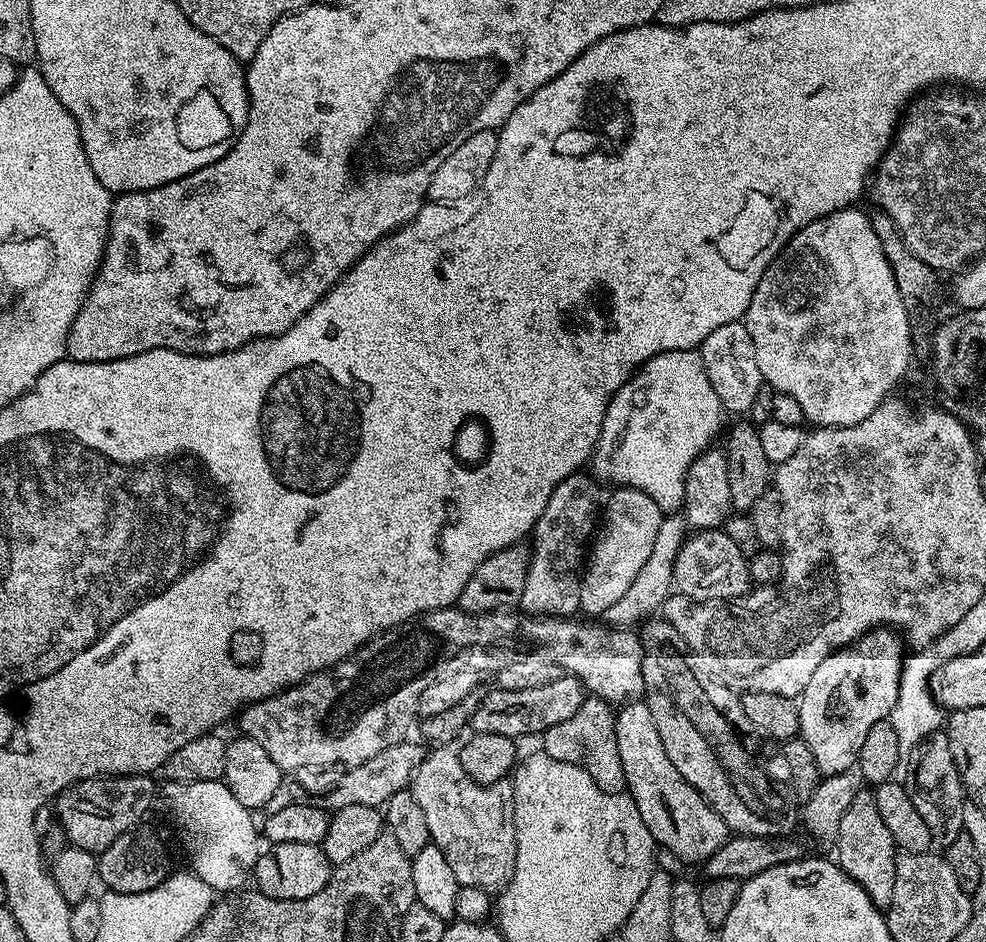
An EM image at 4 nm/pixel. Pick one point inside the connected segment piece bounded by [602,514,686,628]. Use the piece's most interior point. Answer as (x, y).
(653, 585)

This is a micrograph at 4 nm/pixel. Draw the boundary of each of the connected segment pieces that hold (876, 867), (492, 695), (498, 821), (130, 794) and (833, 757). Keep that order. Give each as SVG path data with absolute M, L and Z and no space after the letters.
M868 790L857 791L856 796L850 802L846 814L842 814L842 822L838 826L838 838L834 845L835 859L840 869L874 902L874 906L886 910L890 902L894 902L894 874L896 873L896 858L898 849L894 838L890 838L890 830L882 822L878 814L876 797Z
M565 674L558 682L546 682L546 686L534 686L530 690L502 690L493 687L487 691L478 710L472 715L471 731L475 734L502 734L513 738L520 736L539 737L550 726L558 726L558 722L566 722L566 718L574 718L578 706L586 698L580 679Z
M436 746L431 751L412 775L410 785L414 798L418 798L418 806L422 806L426 826L430 826L431 843L446 854L446 862L450 862L450 870L454 870L454 878L461 888L503 889L512 879L516 865L511 779L479 784L462 770L460 757L451 747Z
M148 774L138 776L95 776L65 788L54 801L55 819L66 830L66 838L73 848L95 854L104 852L122 834L137 827L157 799L158 784Z
M881 626L854 643L831 652L826 662L814 670L810 682L806 682L806 690L798 697L798 736L806 742L806 746L810 746L810 754L814 754L821 777L845 775L848 767L851 769L855 765L858 750L862 750L862 741L874 722L891 717L892 707L898 698L905 652L901 637Z

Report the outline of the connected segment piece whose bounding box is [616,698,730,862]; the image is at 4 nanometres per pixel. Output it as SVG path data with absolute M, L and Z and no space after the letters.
M633 699L616 712L616 741L618 758L622 758L627 795L631 796L638 806L638 814L642 814L642 822L646 822L646 830L650 830L657 845L663 851L665 848L666 851L673 852L680 860L707 862L710 854L714 854L718 846L728 841L730 830L726 822L722 822L722 818L702 798L702 794L698 794L698 790L694 790L694 786L690 786L690 782L686 782L682 774L674 770L674 762L670 762L670 757L667 756L666 746L662 746L662 738L658 738L658 726L654 726L654 718L643 699Z

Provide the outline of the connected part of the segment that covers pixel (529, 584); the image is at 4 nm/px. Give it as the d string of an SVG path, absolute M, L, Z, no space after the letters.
M583 471L575 472L554 486L546 502L546 510L542 510L538 522L531 530L532 557L525 589L518 603L527 615L572 618L580 612L582 565L586 560L590 537L598 524L598 509L602 504L602 496L600 500L600 492L596 489L597 481L591 475L584 475Z

